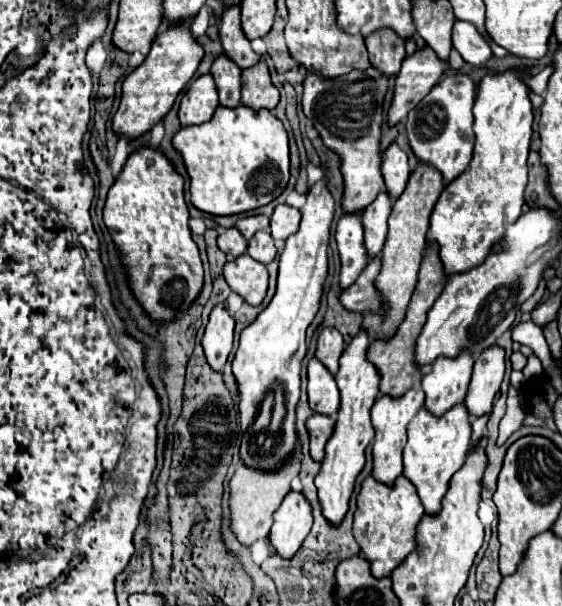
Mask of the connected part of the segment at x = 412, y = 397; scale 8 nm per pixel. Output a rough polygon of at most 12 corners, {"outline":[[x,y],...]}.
{"outline":[[422,390],[378,396],[374,478],[394,484],[402,474],[406,426],[424,404]]}

